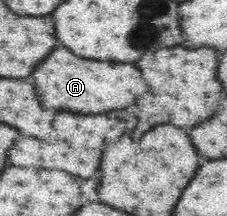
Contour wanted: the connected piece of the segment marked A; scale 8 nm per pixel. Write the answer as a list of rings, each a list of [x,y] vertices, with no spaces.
[[[65,47],[51,50],[51,54],[35,66],[31,78],[41,106],[47,110],[53,108],[83,114],[99,114],[105,110],[127,108],[137,96],[147,92],[147,84],[133,64],[117,64],[109,60],[83,60],[82,57],[71,54]]]

